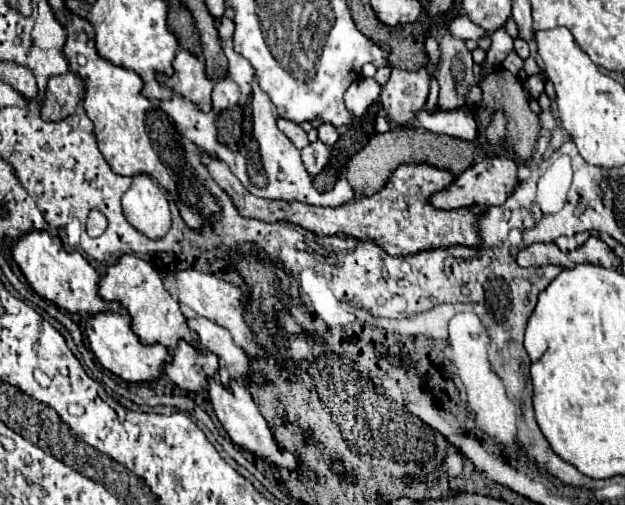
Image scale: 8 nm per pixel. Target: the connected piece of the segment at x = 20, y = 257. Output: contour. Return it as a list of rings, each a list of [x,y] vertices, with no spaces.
[[[30,232],[14,244],[12,256],[14,262],[20,266],[20,270],[24,272],[26,280],[30,282],[32,290],[42,298],[54,302],[56,306],[72,314],[84,312],[90,316],[98,312],[120,312],[118,302],[106,302],[98,294],[100,276],[88,264],[88,260],[80,252],[66,252],[58,236],[50,236],[48,232]]]

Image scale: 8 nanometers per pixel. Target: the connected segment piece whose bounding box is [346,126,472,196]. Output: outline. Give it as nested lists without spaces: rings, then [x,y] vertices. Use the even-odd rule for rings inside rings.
[[[404,126],[398,130],[376,134],[360,152],[356,152],[346,166],[346,180],[350,182],[356,194],[372,196],[378,190],[382,190],[390,174],[394,174],[394,170],[400,164],[408,164],[408,162],[426,162],[438,168],[446,168],[454,174],[460,174],[472,164],[472,146],[466,140],[436,136],[428,130],[408,130],[408,126]]]

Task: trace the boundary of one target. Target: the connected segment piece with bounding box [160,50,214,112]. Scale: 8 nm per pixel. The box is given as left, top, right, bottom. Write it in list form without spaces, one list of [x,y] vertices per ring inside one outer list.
[[[180,50],[174,58],[174,74],[162,76],[160,80],[170,86],[178,96],[192,102],[200,112],[210,112],[212,108],[212,86],[214,82],[204,72],[204,62],[188,54],[186,50]]]

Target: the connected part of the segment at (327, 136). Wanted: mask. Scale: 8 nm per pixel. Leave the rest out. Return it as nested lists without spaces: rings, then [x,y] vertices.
[[[322,124],[322,126],[318,128],[318,138],[320,138],[326,146],[332,146],[332,144],[338,140],[338,134],[336,134],[334,126],[330,126],[330,124]]]

